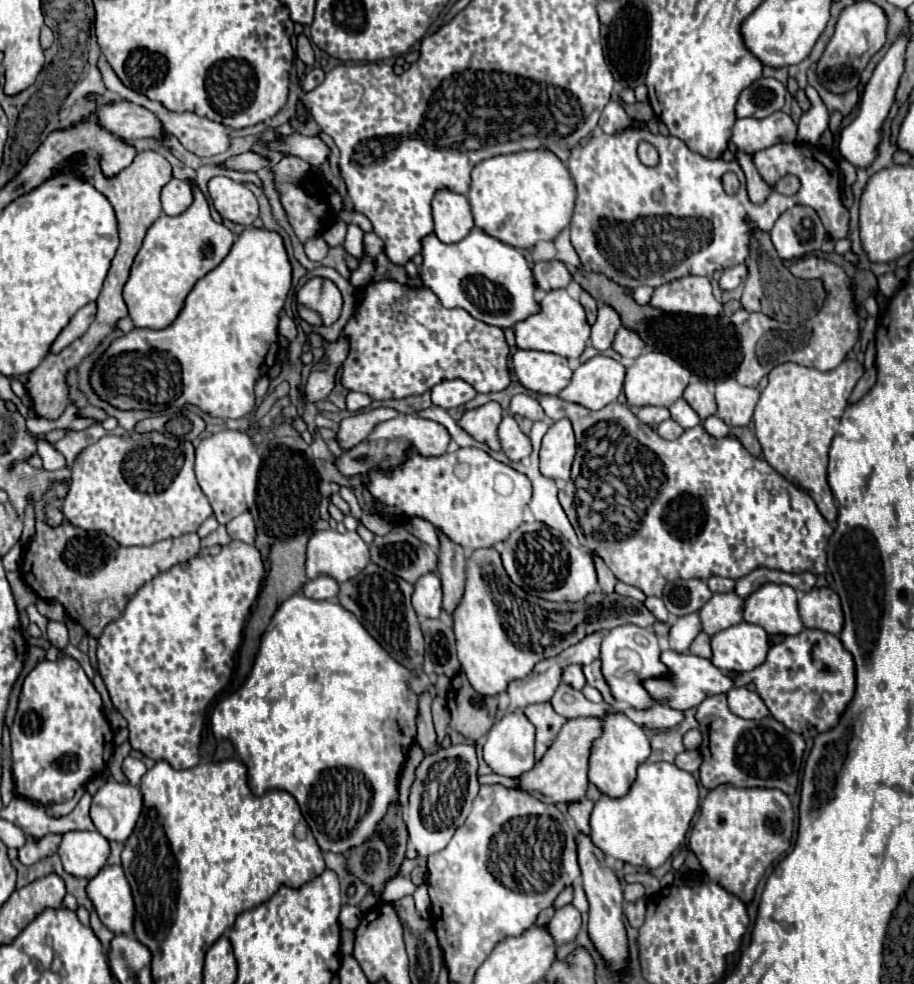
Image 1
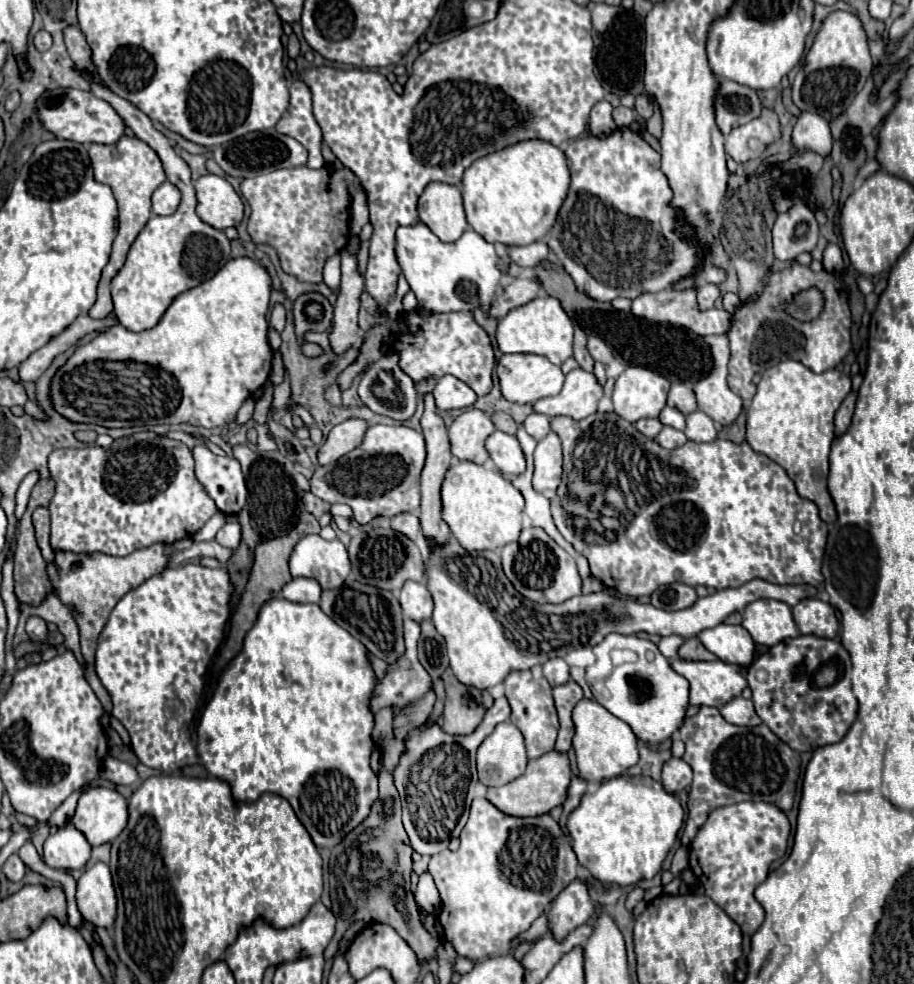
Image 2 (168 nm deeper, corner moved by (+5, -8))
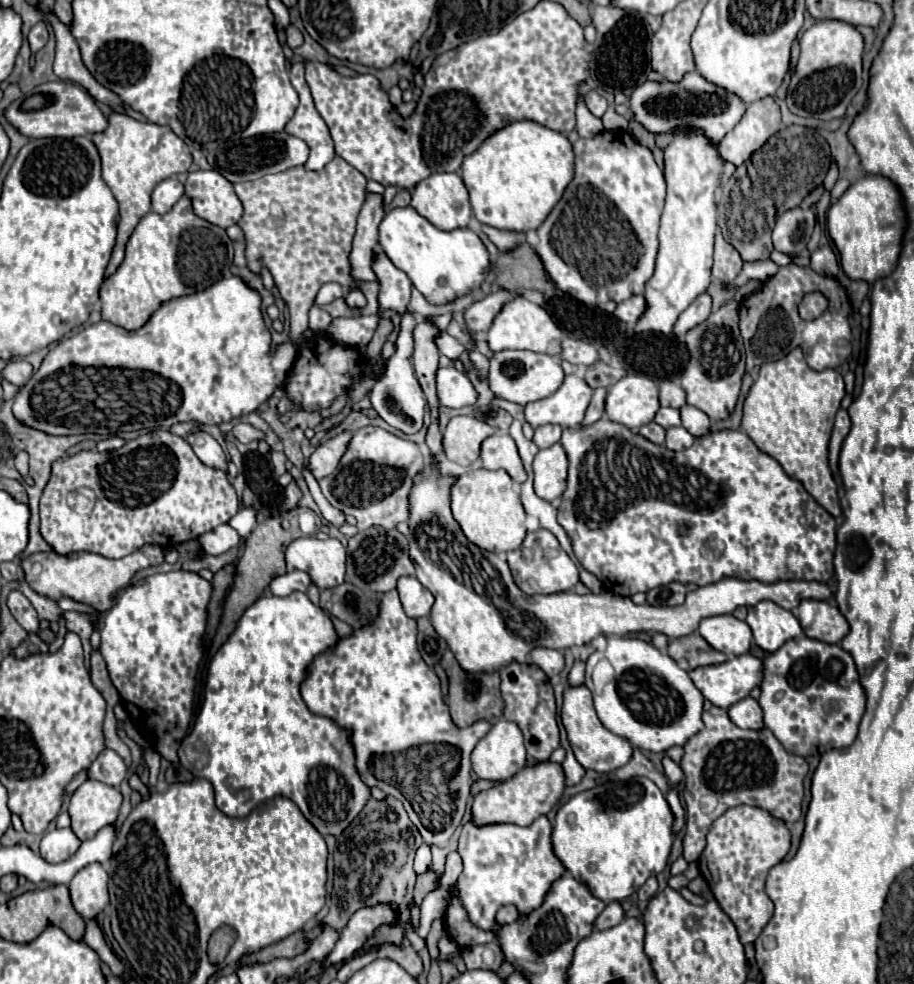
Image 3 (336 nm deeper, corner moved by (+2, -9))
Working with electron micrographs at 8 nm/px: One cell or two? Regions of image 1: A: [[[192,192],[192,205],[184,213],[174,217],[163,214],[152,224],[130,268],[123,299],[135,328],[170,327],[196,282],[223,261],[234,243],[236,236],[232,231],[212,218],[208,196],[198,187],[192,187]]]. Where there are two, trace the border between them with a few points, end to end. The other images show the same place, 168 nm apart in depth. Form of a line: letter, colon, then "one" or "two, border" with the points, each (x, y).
A: one

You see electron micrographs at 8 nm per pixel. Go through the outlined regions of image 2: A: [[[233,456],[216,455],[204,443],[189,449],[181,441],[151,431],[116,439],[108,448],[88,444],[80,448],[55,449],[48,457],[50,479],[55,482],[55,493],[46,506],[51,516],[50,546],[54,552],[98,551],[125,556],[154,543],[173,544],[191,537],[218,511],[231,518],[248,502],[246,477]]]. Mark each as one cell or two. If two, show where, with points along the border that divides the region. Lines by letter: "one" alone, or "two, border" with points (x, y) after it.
A: two, border (192, 449), (191, 455), (195, 477), (220, 510)

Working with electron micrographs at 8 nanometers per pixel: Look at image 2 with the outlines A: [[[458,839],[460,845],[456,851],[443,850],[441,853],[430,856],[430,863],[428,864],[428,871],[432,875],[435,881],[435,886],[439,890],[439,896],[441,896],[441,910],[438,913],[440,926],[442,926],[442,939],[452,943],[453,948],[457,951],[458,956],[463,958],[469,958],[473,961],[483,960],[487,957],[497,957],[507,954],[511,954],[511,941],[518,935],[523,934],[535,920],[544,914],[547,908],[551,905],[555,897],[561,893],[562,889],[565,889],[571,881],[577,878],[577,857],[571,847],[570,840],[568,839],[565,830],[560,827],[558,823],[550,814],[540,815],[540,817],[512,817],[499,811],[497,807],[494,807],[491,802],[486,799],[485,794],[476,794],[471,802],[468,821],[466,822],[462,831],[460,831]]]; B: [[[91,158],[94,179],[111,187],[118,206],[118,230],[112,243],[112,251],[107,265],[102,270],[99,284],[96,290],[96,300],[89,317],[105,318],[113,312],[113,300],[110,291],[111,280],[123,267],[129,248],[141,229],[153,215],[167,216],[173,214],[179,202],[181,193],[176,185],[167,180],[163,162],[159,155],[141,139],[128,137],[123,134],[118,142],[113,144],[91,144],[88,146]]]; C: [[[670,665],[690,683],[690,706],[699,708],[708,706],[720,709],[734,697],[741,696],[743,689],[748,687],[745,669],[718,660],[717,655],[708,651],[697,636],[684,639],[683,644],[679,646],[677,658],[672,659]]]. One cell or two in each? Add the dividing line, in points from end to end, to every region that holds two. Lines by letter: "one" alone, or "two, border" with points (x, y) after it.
A: one
B: two, border (166, 180), (150, 196), (151, 212), (153, 214)
C: two, border (677, 657), (695, 661), (717, 660)

